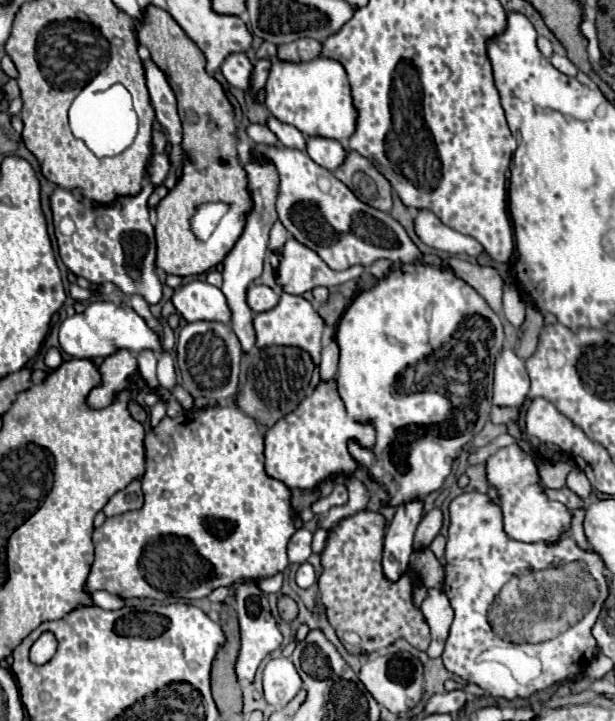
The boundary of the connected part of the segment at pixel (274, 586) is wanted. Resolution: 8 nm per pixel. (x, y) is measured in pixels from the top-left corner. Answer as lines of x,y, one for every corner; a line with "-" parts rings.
278,573
278,575
270,577
270,579
260,581
260,589
262,589
264,593
280,593
280,589
282,589
282,575

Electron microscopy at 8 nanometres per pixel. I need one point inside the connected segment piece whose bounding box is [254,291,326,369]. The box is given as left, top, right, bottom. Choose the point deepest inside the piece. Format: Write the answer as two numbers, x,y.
294,321

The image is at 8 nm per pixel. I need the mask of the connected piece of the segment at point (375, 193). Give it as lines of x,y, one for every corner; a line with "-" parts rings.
350,151
346,161
334,171
334,175
342,183
346,183
348,189
352,189
352,193
360,201
364,201
364,203
368,203
380,211
386,211
386,213
392,209
390,183
360,153

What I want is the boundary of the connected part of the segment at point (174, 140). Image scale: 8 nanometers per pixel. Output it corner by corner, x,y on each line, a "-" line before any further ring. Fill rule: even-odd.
146,61
144,69
146,69
146,83
148,83
148,91
150,91
150,101
156,111
156,121
164,127
168,141
172,143
170,171
164,181
164,185
168,185
168,188
172,189
177,181
176,171
182,161
182,147
180,147
182,125
180,125
178,111
176,111
176,97
168,85
164,73
156,67
154,61

